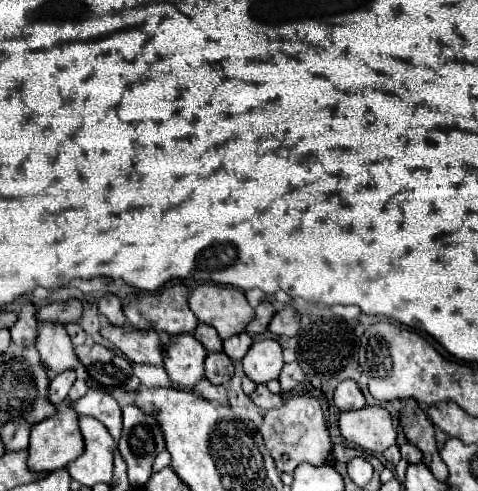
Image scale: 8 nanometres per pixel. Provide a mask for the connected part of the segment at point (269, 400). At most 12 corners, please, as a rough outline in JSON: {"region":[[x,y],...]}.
{"region":[[264,384],[250,398],[262,410],[280,408],[280,394],[272,394]]}

